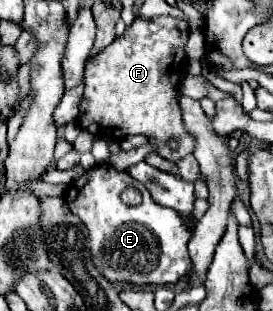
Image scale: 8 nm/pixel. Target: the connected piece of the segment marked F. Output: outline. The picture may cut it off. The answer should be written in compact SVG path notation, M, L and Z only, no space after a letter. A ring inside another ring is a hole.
M136 16L132 26L126 28L122 36L116 36L110 46L106 46L96 56L88 58L86 62L86 74L84 74L84 94L80 102L80 113L78 120L80 125L94 134L96 138L110 138L110 140L124 140L132 134L142 134L148 138L148 142L154 146L156 154L178 162L194 152L194 136L186 130L182 122L182 110L178 102L180 94L180 82L188 74L186 64L186 42L188 42L189 27L186 21L172 18L172 16L156 16L156 18L140 18ZM176 138L180 148L172 152L168 148L168 140Z

